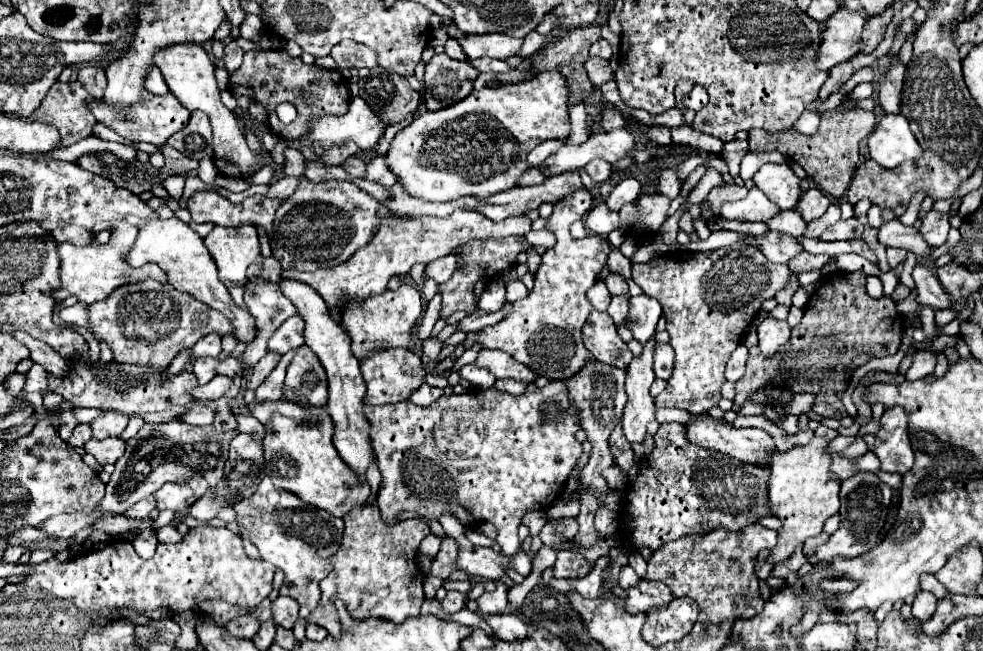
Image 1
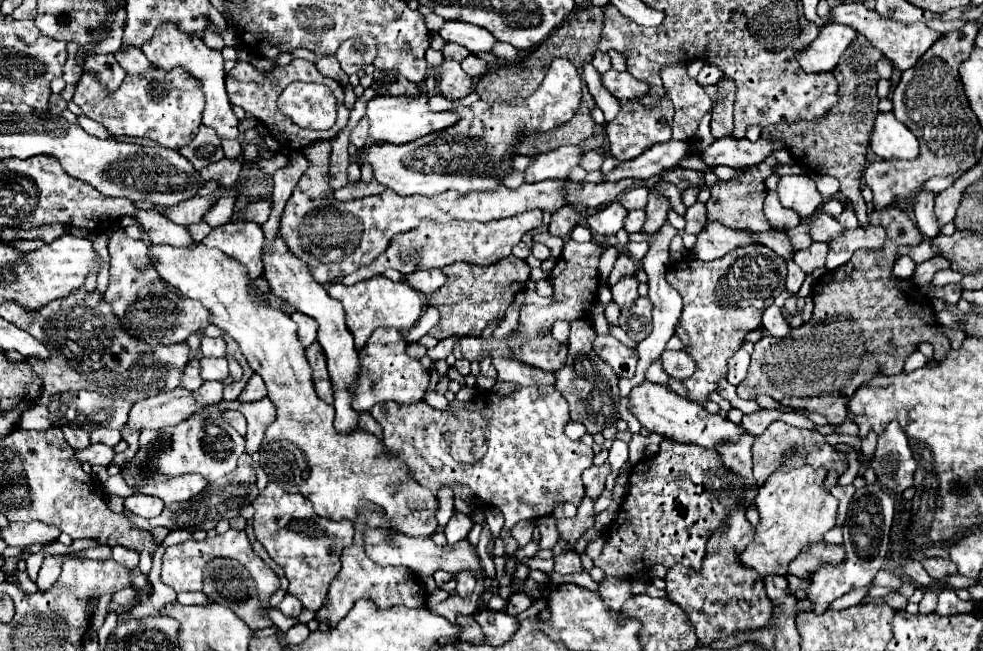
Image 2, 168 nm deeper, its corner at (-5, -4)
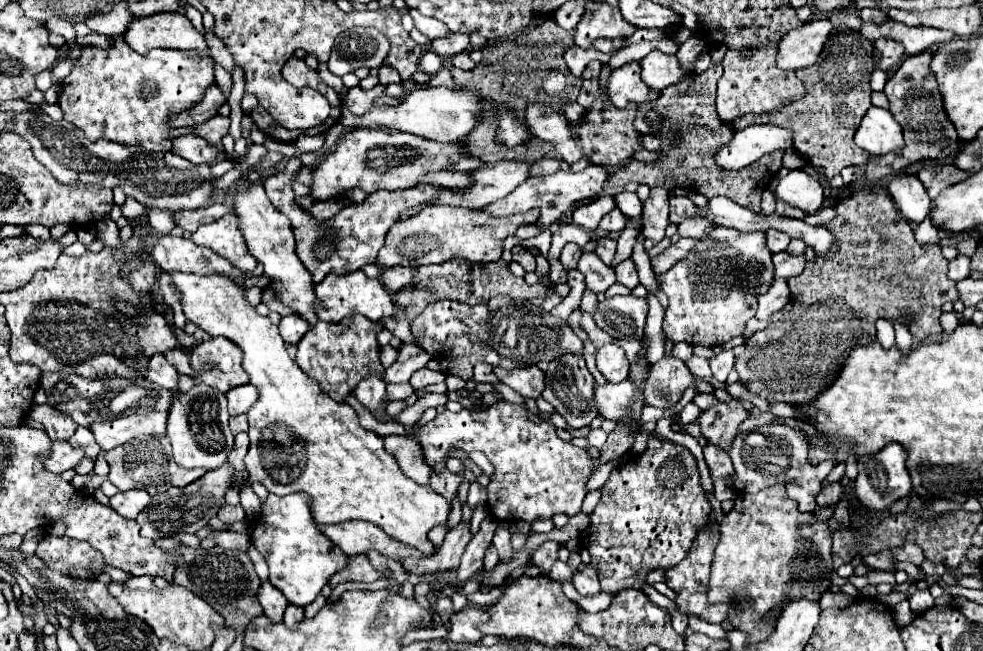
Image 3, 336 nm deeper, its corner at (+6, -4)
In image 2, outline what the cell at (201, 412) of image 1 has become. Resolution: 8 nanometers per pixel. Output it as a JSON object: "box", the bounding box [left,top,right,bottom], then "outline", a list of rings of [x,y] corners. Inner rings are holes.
{"box":[226,410,246,436],"outline":[[[238,410],[226,412],[226,418],[228,418],[228,422],[230,422],[242,436],[246,434],[246,418],[242,418],[242,414],[240,414]]]}

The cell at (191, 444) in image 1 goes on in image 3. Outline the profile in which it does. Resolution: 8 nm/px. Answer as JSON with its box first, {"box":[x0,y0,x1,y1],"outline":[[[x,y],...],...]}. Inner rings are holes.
{"box":[167,384,233,468],"outline":[[[197,384],[189,392],[183,392],[169,408],[167,438],[173,446],[173,460],[183,468],[219,468],[233,446],[233,434],[227,426],[227,398],[219,390],[207,384]]]}

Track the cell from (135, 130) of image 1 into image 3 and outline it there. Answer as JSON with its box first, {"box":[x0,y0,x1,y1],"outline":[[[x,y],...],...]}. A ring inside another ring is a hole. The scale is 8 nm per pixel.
{"box":[59,36,215,150],"outline":[[[117,36],[115,50],[99,50],[87,46],[81,58],[75,62],[71,74],[63,80],[63,90],[59,96],[59,106],[65,114],[65,120],[81,128],[87,138],[105,138],[111,142],[123,144],[139,144],[147,150],[171,150],[173,138],[169,128],[169,118],[173,114],[185,112],[199,98],[203,98],[205,88],[215,82],[213,76],[213,58],[199,58],[199,54],[183,54],[179,50],[151,50],[147,56],[135,54],[129,46],[125,46],[123,36]]]}

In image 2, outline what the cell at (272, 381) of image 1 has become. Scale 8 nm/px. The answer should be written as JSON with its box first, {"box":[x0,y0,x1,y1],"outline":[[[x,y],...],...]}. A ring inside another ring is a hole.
{"box":[226,398,276,454],"outline":[[[270,398],[240,404],[240,402],[226,402],[226,408],[240,410],[248,420],[248,432],[246,432],[246,454],[254,454],[260,448],[260,442],[264,438],[264,430],[274,422],[276,408],[270,402]]]}

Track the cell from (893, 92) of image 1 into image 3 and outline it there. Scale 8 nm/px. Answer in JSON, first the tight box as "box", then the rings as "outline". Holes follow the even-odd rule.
{"box":[859,20,953,56],"outline":[[[885,20],[883,24],[875,24],[875,22],[863,22],[859,28],[859,34],[865,40],[879,40],[879,38],[889,38],[899,42],[905,48],[907,56],[917,56],[925,50],[929,50],[931,46],[949,42],[953,38],[951,32],[945,30],[935,30],[935,28],[909,28],[905,24],[893,22],[893,20]]]}

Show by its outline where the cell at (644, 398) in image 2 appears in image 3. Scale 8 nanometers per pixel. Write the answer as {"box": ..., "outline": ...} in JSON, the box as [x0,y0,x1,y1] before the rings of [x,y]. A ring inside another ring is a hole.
{"box":[595,380,637,422],"outline":[[[631,380],[595,388],[595,400],[599,402],[599,414],[615,422],[631,416],[631,410],[633,410],[631,404],[635,398],[637,398],[637,390]]]}

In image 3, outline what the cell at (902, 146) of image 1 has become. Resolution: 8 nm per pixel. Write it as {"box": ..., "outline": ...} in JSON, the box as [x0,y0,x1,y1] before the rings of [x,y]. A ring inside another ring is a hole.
{"box":[855,106,903,156],"outline":[[[871,106],[855,132],[855,142],[871,156],[883,156],[903,146],[903,132],[889,110]]]}

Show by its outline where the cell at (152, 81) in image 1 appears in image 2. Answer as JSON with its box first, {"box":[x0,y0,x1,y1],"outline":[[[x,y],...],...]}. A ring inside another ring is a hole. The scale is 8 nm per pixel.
{"box":[114,46,152,74],"outline":[[[128,46],[126,50],[122,50],[122,48],[120,48],[114,56],[118,58],[118,64],[120,64],[126,72],[130,72],[130,74],[148,72],[148,70],[152,68],[150,60],[142,54],[142,50],[140,50],[140,48],[138,48],[138,50],[134,50],[132,46]]]}

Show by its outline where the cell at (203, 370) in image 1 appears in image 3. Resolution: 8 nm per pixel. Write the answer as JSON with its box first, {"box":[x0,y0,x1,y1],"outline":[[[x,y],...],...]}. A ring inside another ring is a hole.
{"box":[145,354,179,390],"outline":[[[155,354],[155,358],[151,358],[151,366],[145,376],[167,390],[175,390],[179,384],[179,372],[165,360],[163,354]]]}

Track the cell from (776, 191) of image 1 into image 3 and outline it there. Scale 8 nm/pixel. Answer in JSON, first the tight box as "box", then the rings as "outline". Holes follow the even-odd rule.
{"box":[775,170,825,214],"outline":[[[793,170],[787,176],[779,178],[775,196],[779,200],[787,202],[789,206],[803,210],[805,214],[813,214],[823,204],[823,198],[825,198],[823,192],[825,190],[821,188],[821,184],[815,178],[811,178],[803,170]]]}

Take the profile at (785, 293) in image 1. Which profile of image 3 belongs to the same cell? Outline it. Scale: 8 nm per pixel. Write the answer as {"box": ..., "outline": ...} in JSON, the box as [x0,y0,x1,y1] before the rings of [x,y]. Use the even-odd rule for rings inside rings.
{"box":[773,252,805,278],"outline":[[[787,252],[773,254],[773,264],[775,264],[775,278],[795,278],[803,272],[805,268],[805,258],[803,256],[789,256]]]}

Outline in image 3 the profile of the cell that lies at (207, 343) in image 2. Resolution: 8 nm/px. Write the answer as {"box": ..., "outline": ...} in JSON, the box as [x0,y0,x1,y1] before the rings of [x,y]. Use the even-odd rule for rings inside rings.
{"box":[191,338,249,392],"outline":[[[209,338],[191,350],[191,364],[195,366],[195,370],[199,370],[199,366],[203,366],[203,362],[207,360],[213,360],[213,370],[209,372],[211,380],[201,382],[217,388],[219,392],[227,392],[235,386],[249,382],[245,370],[241,368],[241,350],[227,338]],[[223,376],[225,380],[213,380]]]}

